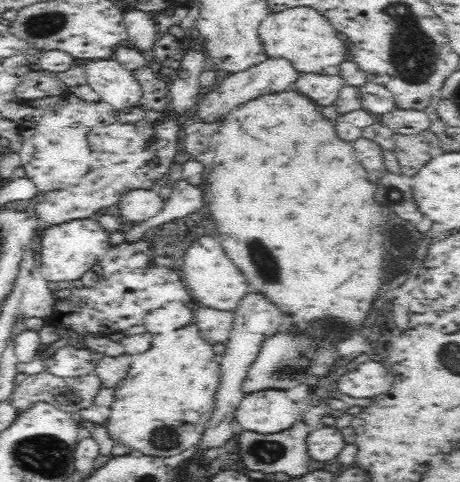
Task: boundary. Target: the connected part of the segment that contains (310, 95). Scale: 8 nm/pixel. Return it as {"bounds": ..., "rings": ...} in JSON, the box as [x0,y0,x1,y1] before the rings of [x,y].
{"bounds":[290,73,344,108],"rings":[[[300,73],[292,80],[290,91],[300,94],[310,100],[316,108],[332,104],[336,92],[344,86],[344,81],[338,75],[319,75],[316,73]]]}

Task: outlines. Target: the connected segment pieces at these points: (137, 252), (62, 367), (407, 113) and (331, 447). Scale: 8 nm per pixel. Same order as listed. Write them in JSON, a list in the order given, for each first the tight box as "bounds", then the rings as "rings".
[{"bounds":[38,217,150,282],"rings":[[[95,217],[69,220],[62,224],[51,226],[40,235],[40,266],[38,272],[47,282],[72,281],[82,277],[83,273],[94,264],[102,267],[102,276],[110,278],[118,272],[134,272],[140,266],[146,266],[150,260],[150,244],[136,242],[134,250],[128,250],[128,244],[109,247],[108,235],[95,220]]]},{"bounds":[44,347,96,378],"rings":[[[80,347],[78,350],[59,350],[44,361],[52,374],[61,375],[64,378],[78,378],[91,374],[96,366],[96,360],[90,349],[85,347]]]},{"bounds":[380,108,431,135],"rings":[[[396,108],[385,114],[380,114],[380,123],[391,131],[402,135],[414,135],[420,131],[426,131],[431,126],[430,120],[424,111]]]},{"bounds":[304,425,344,460],"rings":[[[332,425],[309,431],[304,438],[304,447],[306,447],[306,455],[312,460],[332,460],[338,450],[344,446],[341,431]]]}]

